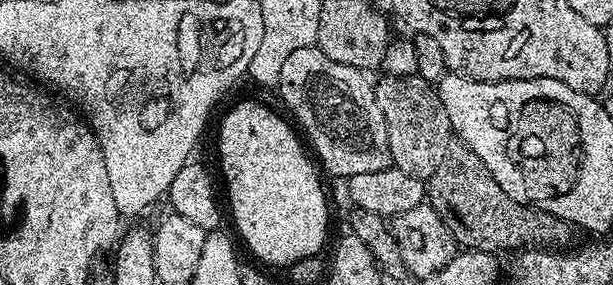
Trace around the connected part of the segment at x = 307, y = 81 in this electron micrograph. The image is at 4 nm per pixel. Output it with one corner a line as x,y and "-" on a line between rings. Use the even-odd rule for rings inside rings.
318,47
293,51
281,66
277,93
287,104
286,112
297,125
299,120
298,128
305,137
307,132
306,140
309,145
311,140
310,148
318,164
340,179
392,168
385,119
381,107
377,107
375,86
370,80
367,82
367,77
362,69
329,59

